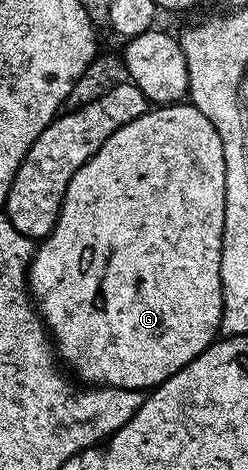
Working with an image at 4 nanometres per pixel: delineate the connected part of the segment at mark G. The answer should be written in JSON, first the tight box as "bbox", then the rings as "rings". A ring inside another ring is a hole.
{"bbox":[28,103,226,391],"rings":[[[191,103],[162,105],[149,108],[148,112],[144,113],[138,119],[126,123],[126,127],[118,127],[118,131],[114,131],[114,135],[110,135],[110,139],[106,139],[106,143],[102,143],[102,147],[98,152],[96,152],[85,165],[78,167],[78,171],[74,171],[74,179],[70,179],[70,187],[66,187],[66,195],[64,196],[64,202],[60,208],[60,214],[56,220],[56,225],[50,231],[50,235],[43,238],[43,240],[35,246],[32,254],[32,261],[28,265],[28,291],[32,295],[36,312],[40,314],[44,327],[48,330],[51,336],[59,360],[63,362],[69,370],[72,368],[73,371],[71,370],[71,372],[75,374],[83,384],[89,387],[151,391],[166,379],[170,379],[170,375],[182,371],[182,367],[186,367],[186,363],[190,363],[195,357],[202,355],[202,351],[209,349],[212,346],[213,341],[217,340],[218,334],[220,333],[222,311],[224,310],[224,292],[222,291],[222,235],[224,234],[225,219],[226,155],[222,155],[222,139],[218,139],[218,131],[214,127],[214,123],[210,123],[210,119],[206,119],[206,115],[202,115],[202,111],[198,111]]]}

